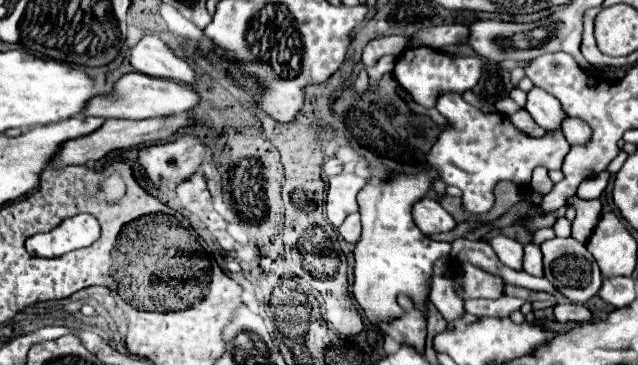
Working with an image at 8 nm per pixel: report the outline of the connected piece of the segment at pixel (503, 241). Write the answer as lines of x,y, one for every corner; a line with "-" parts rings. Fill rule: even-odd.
496,235
488,241
492,245
492,249
496,251
498,259
510,267
510,269
522,269
522,245
510,237
504,235

